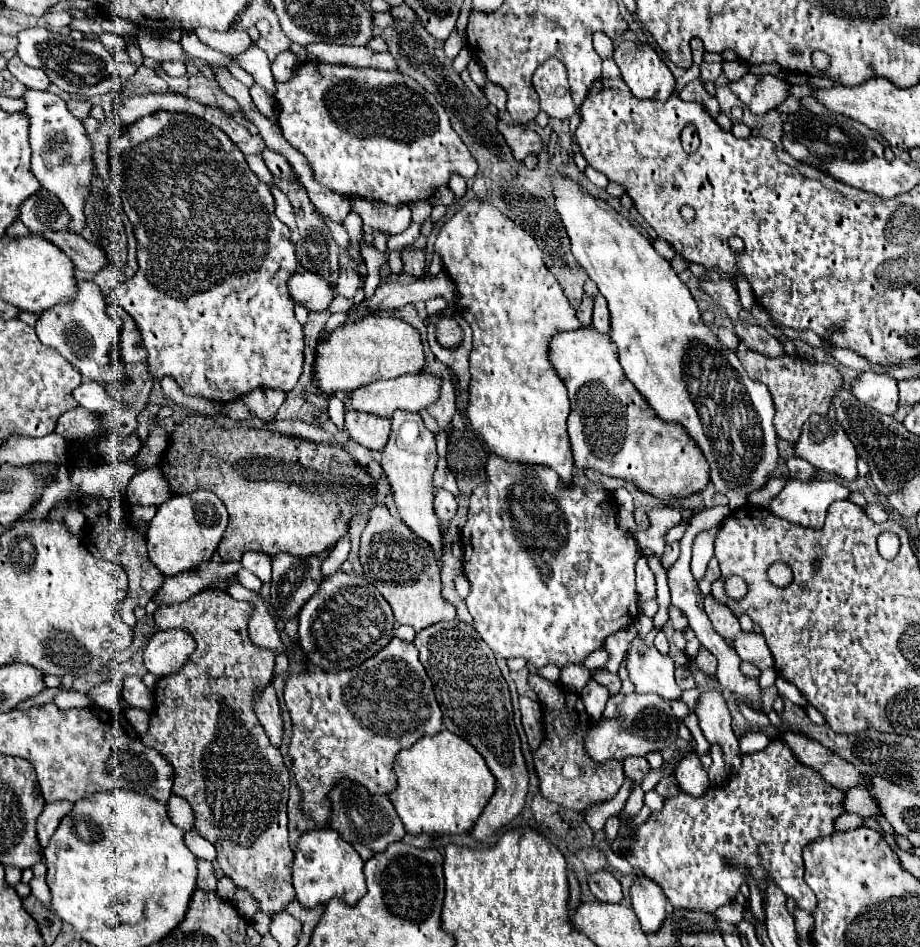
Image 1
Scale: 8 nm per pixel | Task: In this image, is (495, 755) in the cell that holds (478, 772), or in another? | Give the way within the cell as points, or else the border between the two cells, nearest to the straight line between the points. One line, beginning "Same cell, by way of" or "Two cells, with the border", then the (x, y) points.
Two cells, with the border (458, 737), (462, 737), (462, 739), (471, 743), (471, 746), (478, 750), (478, 753), (486, 760), (487, 766), (495, 777), (495, 793), (483, 812)

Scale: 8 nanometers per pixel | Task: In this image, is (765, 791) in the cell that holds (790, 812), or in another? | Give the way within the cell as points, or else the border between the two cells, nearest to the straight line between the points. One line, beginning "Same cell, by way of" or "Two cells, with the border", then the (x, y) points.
Same cell, by way of (783, 806), (764, 800)

